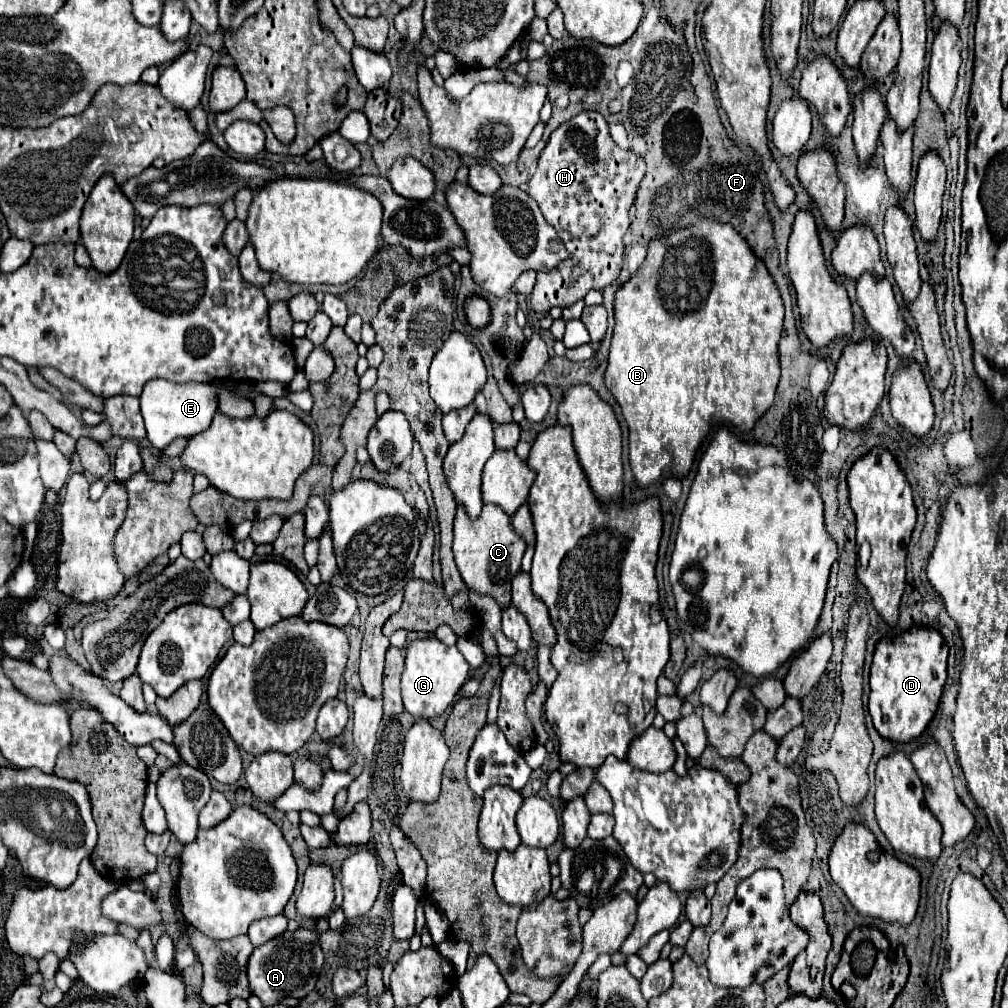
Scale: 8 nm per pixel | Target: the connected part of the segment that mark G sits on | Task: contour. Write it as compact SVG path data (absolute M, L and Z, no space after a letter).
M436 637L412 641L406 651L406 667L402 675L404 709L414 717L440 717L454 703L460 687L468 679L468 671L470 665L466 665L466 659L458 653L456 647L448 647Z

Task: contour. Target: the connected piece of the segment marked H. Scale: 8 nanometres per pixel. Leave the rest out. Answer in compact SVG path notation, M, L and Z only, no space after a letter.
M582 111L572 117L572 121L560 125L552 133L548 145L538 159L538 169L528 181L528 193L532 199L536 199L546 223L556 229L560 241L568 251L568 257L560 261L554 269L536 273L536 285L532 291L532 309L536 313L546 315L552 307L570 307L576 301L584 299L590 289L604 289L606 285L616 281L624 259L622 237L630 225L628 211L634 205L638 185L644 177L644 169L646 165L640 155L630 149L620 149L612 141L608 123L598 111Z

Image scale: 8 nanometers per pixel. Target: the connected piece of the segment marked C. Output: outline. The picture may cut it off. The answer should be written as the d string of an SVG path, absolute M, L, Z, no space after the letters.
M456 505L454 561L464 583L472 591L494 597L500 603L500 607L510 605L510 583L520 569L524 549L526 543L518 537L518 533L514 533L510 517L502 509L498 509L498 505L482 505L482 513L474 521L466 517L466 509L462 509L462 505Z

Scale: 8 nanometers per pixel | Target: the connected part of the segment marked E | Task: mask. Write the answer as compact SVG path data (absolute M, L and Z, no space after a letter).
M152 379L146 383L140 405L142 417L146 423L148 439L156 449L168 447L176 437L194 437L196 433L206 431L210 427L216 411L218 411L220 383L172 383L166 379Z

